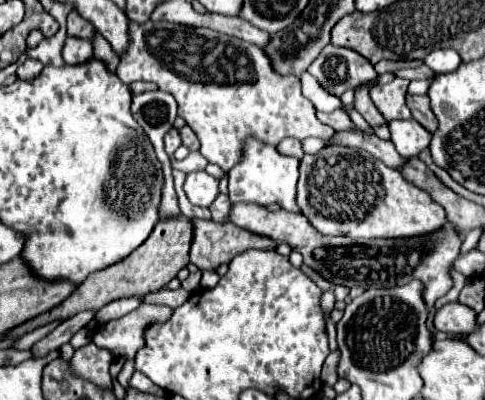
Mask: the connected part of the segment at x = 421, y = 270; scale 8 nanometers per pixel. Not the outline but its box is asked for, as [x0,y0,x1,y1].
[231,204,461,324]

